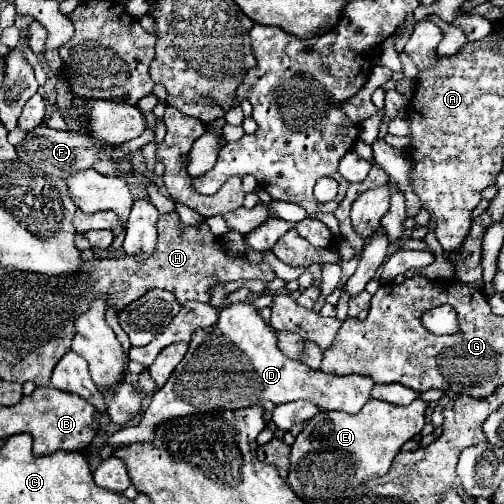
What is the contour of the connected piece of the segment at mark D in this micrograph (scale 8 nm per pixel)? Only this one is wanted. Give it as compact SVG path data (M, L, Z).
M246 301L228 305L220 311L220 319L214 327L200 329L190 341L190 349L170 379L152 397L150 407L144 411L144 419L138 427L124 427L114 433L110 445L128 445L152 441L158 423L168 419L180 419L184 415L196 415L218 409L244 409L258 405L258 401L272 401L274 405L290 403L296 399L308 399L324 411L358 413L370 399L374 381L364 375L328 375L300 361L288 359L276 345L276 333L258 315L258 309Z

